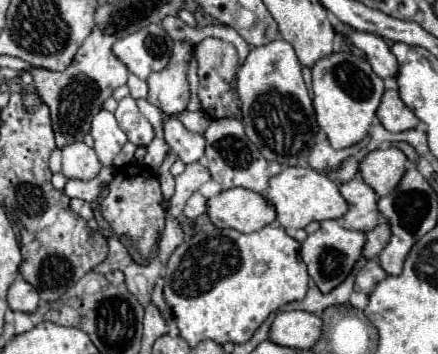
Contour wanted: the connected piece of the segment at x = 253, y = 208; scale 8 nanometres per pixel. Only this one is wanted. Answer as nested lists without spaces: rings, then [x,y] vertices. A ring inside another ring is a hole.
[[[235,187],[207,199],[207,215],[215,227],[253,233],[275,221],[275,209],[263,195]]]

